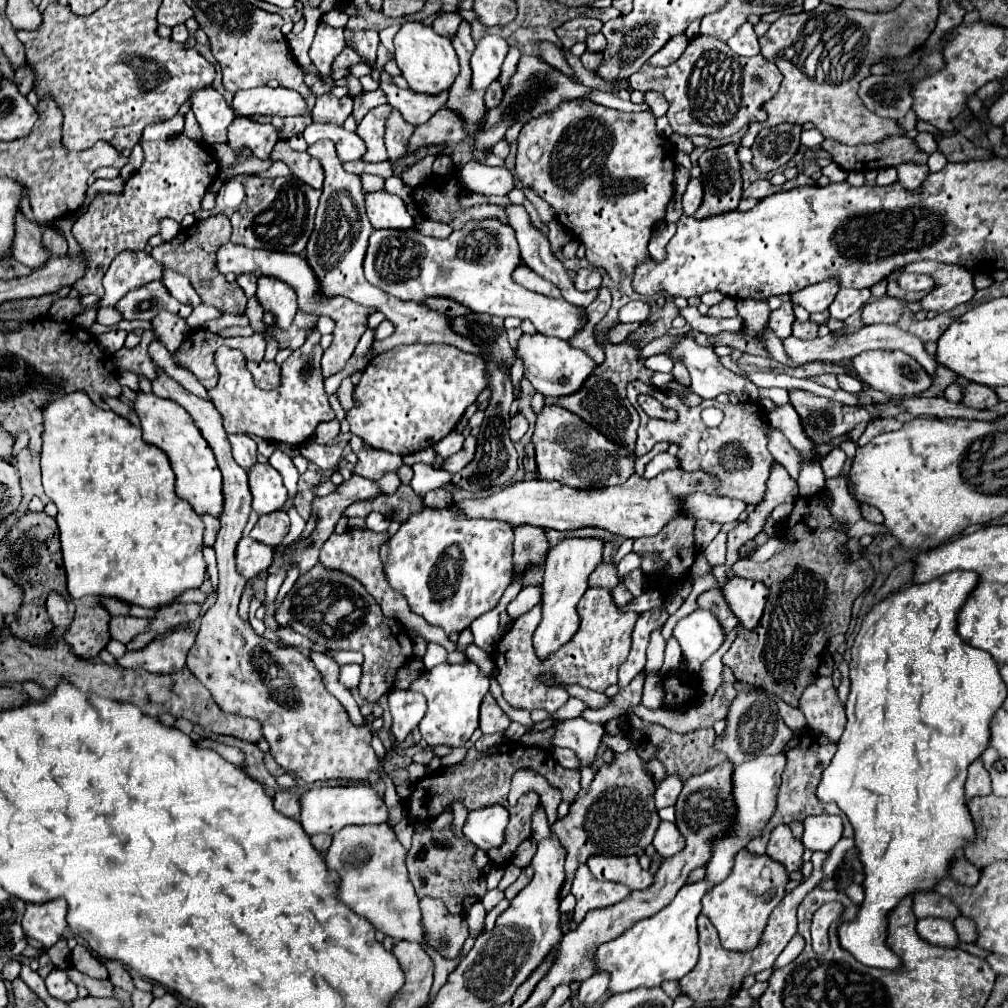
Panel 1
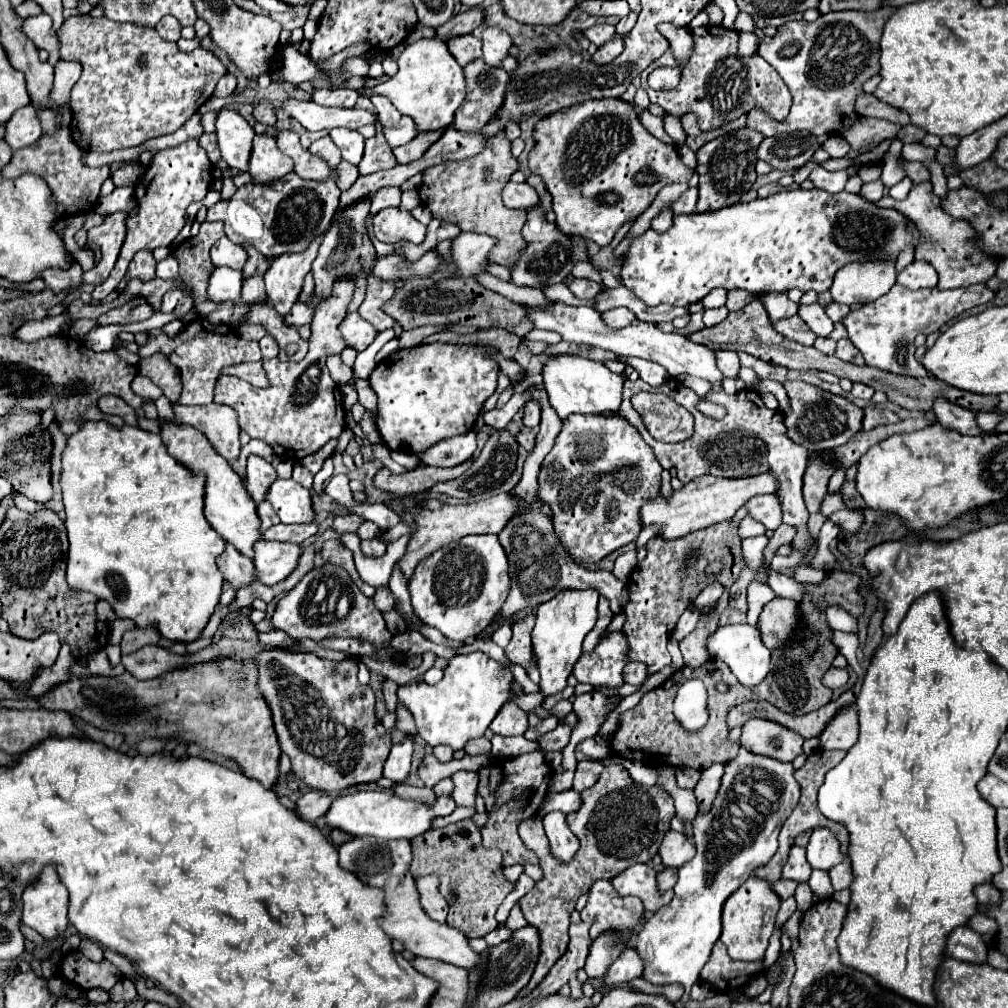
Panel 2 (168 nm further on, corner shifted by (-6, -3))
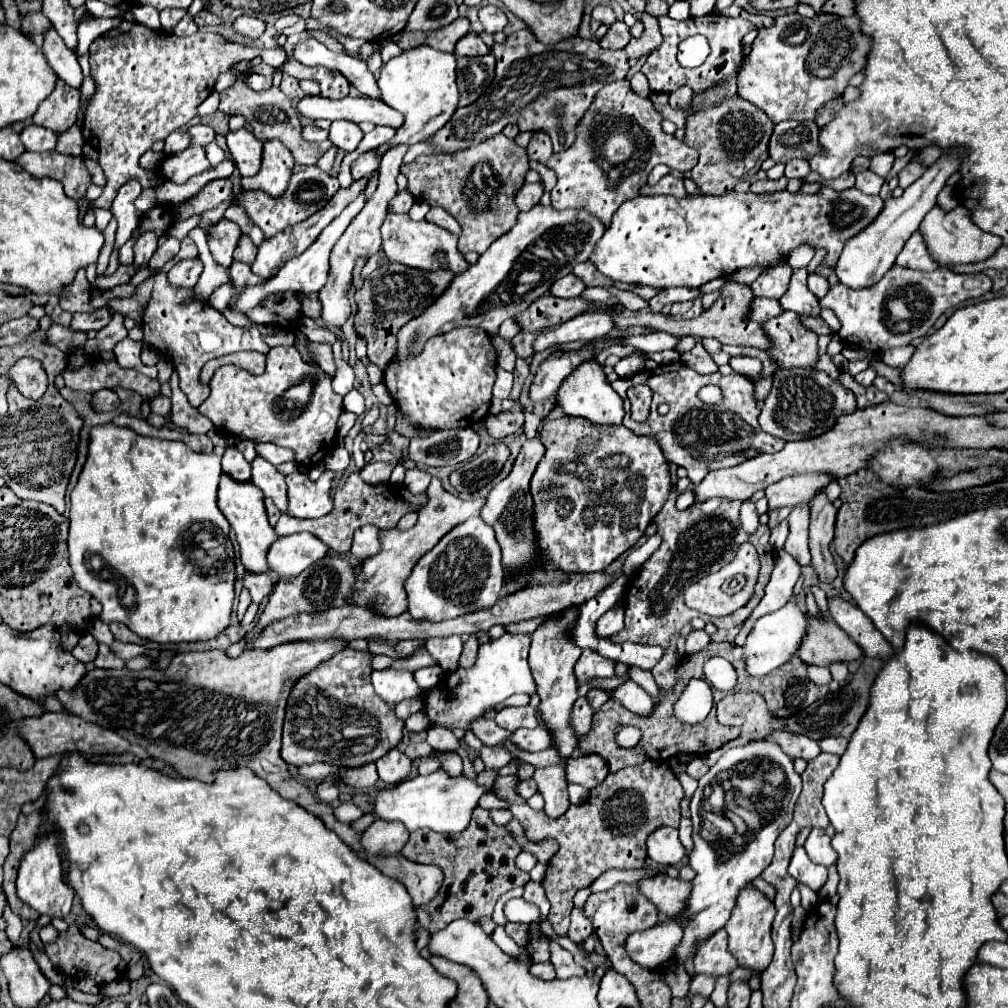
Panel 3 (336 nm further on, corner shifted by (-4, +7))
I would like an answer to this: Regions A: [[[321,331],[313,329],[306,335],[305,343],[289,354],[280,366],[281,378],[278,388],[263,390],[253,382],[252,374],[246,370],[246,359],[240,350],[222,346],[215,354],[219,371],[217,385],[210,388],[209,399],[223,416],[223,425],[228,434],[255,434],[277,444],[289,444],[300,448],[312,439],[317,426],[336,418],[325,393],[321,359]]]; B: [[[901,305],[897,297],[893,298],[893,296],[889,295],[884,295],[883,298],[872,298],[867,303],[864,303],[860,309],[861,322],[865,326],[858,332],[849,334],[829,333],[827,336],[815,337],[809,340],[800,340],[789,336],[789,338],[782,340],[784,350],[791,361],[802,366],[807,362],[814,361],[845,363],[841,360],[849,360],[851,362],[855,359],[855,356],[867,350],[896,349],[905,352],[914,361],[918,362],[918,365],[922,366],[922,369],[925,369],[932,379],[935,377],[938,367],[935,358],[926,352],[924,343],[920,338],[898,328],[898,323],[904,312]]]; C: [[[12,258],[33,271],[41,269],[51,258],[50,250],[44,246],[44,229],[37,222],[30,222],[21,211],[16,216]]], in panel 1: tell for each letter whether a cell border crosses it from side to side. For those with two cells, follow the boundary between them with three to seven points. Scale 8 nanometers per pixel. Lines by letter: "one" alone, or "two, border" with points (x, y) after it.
A: one
B: two, border (897, 325), (873, 323), (865, 326)
C: one

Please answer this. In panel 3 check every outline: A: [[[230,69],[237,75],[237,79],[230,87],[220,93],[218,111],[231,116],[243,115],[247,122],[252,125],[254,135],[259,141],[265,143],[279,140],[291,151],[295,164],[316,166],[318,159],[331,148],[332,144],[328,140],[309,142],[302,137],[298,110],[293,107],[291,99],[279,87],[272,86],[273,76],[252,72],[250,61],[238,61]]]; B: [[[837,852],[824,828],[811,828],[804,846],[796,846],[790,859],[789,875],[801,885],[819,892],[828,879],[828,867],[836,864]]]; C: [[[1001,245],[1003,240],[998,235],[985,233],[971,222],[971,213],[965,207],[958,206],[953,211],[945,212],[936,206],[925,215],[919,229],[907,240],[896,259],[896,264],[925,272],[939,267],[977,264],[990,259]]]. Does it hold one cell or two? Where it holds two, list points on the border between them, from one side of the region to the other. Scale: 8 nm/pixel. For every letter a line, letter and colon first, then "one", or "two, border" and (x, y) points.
A: two, border (252, 72), (247, 78), (247, 83), (253, 89), (265, 89), (272, 86)
B: two, border (804, 846), (804, 850), (814, 862), (827, 867)
C: two, border (918, 229), (928, 252), (940, 266)

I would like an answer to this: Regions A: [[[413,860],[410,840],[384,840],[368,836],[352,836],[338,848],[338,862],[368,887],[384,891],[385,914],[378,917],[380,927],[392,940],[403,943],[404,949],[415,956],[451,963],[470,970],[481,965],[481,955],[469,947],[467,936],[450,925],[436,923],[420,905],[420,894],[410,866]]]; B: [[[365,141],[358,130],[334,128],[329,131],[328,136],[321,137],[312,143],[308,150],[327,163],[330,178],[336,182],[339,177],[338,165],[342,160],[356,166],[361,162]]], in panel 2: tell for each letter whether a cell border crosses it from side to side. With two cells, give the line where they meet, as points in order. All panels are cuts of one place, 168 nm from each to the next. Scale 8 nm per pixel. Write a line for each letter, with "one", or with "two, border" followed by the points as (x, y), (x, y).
A: one
B: two, border (327, 136), (334, 142), (342, 159)

